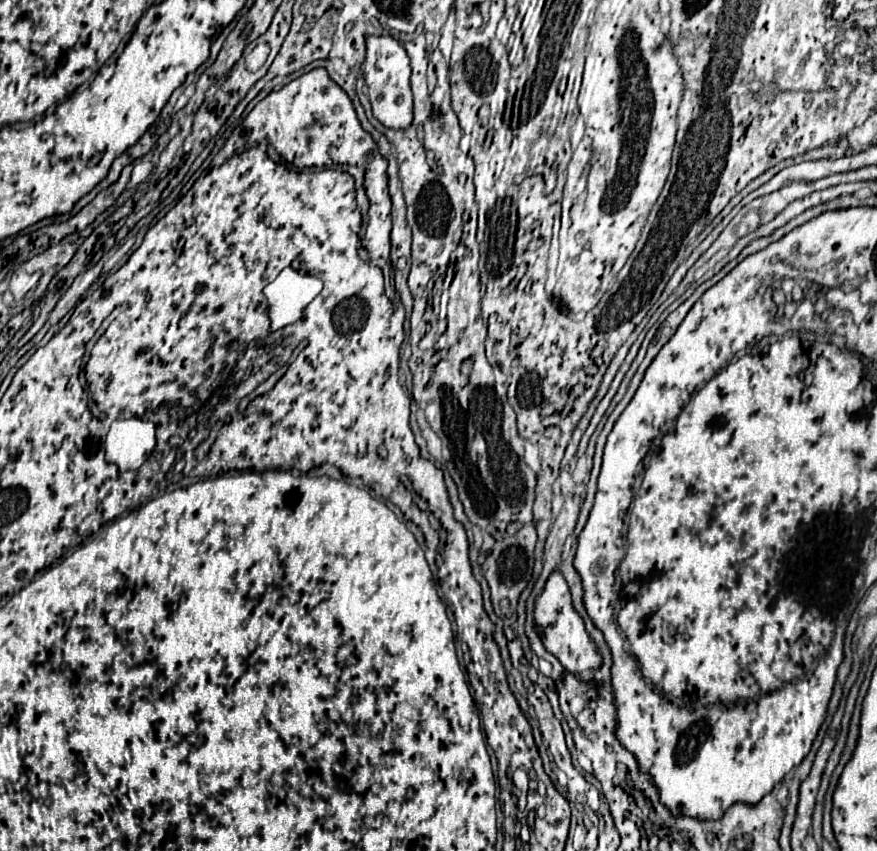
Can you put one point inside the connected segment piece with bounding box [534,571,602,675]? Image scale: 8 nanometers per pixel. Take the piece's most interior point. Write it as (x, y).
(562, 629)

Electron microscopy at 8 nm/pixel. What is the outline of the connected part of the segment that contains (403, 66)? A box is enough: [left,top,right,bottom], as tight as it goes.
[362,35,412,129]

